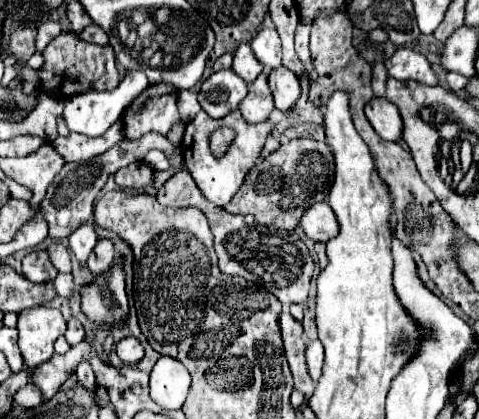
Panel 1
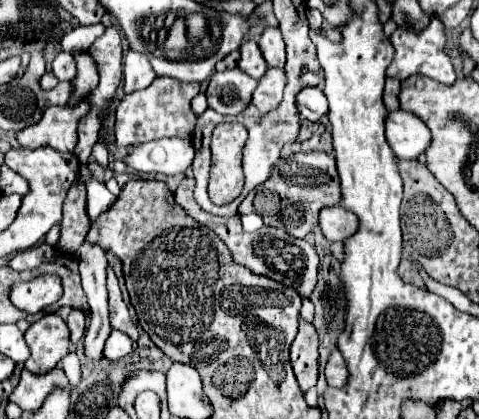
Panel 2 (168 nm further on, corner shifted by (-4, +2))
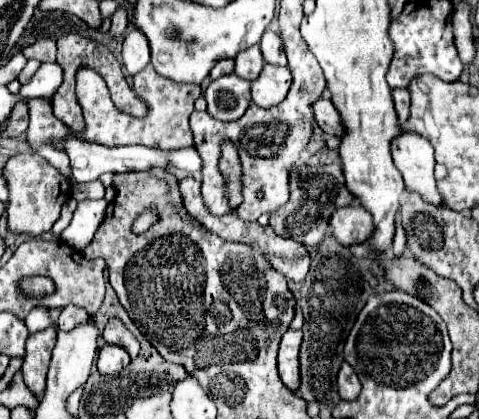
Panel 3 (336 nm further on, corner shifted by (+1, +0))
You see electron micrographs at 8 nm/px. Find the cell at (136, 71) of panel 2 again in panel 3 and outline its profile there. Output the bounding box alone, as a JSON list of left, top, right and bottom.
[123,27,149,75]

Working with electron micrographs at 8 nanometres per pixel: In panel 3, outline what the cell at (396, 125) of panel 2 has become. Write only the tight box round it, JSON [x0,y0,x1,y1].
[393,131,445,207]

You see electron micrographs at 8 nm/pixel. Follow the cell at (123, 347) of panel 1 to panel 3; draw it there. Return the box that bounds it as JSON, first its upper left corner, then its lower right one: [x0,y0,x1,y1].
[97,345,129,375]

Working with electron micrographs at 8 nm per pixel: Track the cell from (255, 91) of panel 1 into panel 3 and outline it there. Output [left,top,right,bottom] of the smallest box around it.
[251,65,291,107]

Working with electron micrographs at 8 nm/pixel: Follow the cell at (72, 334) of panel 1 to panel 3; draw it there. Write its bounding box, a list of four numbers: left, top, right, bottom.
[57,305,87,331]

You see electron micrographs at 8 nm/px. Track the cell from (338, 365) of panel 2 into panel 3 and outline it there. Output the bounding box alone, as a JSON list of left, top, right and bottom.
[337,363,361,401]

